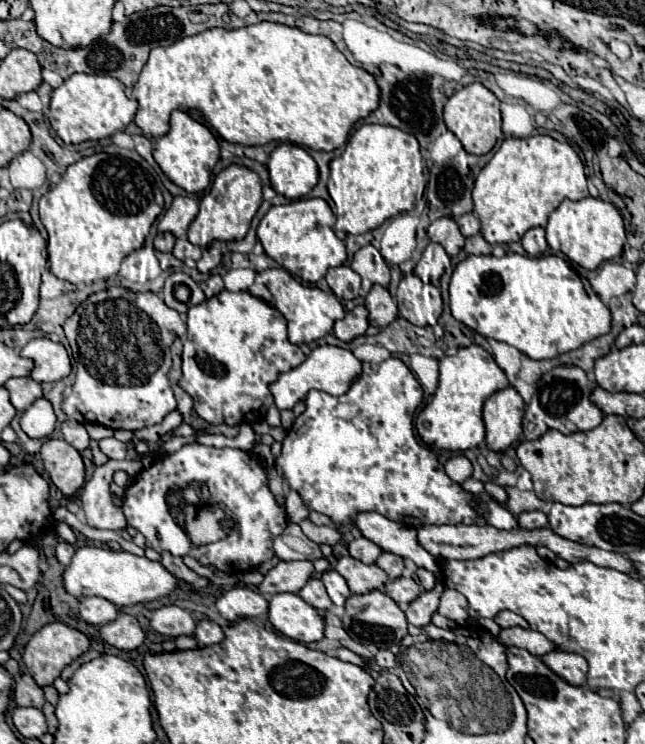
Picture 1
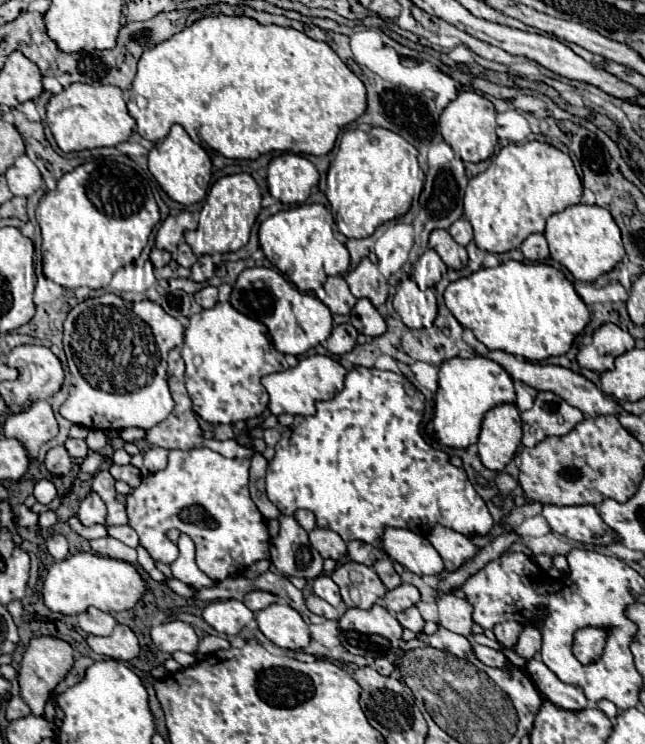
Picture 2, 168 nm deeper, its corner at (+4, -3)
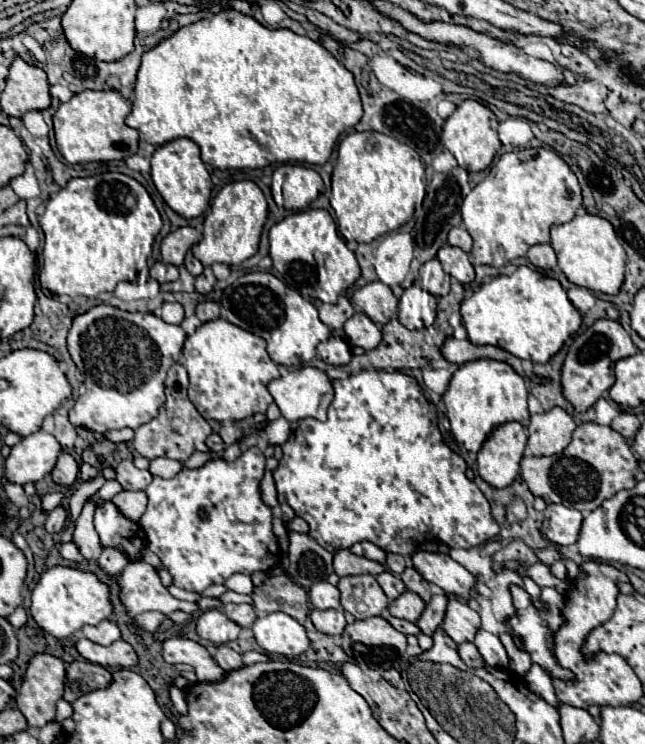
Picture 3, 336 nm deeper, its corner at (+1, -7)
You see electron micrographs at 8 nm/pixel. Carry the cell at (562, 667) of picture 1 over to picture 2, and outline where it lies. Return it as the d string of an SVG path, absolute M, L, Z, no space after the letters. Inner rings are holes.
M533 658L527 664L527 674L529 674L529 678L533 678L533 684L537 686L541 696L545 694L545 698L553 706L557 706L561 710L571 710L571 712L579 712L589 706L581 688L563 684L541 660Z

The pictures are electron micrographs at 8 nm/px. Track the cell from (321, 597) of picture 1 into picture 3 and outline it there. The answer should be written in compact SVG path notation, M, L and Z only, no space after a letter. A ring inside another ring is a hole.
M314 608L310 612L310 620L324 634L342 634L346 626L346 618L342 610L316 610Z

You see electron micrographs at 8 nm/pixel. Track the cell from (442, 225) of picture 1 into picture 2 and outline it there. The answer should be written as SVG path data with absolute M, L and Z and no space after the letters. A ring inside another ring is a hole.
M435 230L429 238L429 248L433 248L441 260L455 270L467 266L467 250L459 246L447 230Z

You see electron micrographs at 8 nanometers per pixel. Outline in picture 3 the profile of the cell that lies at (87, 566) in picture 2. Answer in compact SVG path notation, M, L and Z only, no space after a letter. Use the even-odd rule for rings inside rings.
M74 566L48 568L32 590L32 616L40 628L56 638L66 638L86 624L98 624L112 614L110 588L94 572Z

